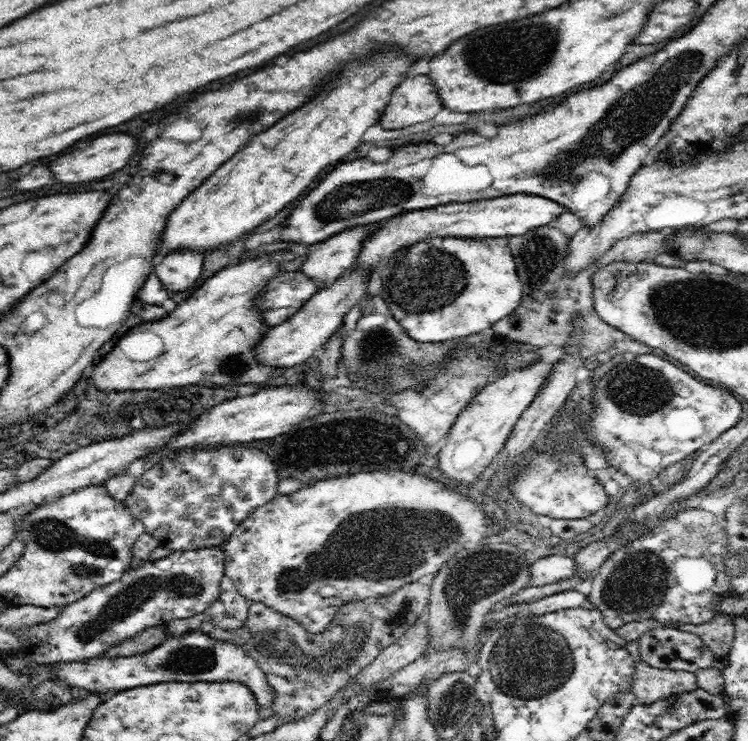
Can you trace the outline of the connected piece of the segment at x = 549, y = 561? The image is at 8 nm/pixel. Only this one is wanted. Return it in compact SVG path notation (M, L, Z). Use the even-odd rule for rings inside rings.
M564 554L554 556L540 556L531 564L532 578L529 586L545 586L554 584L562 580L570 580L578 574L578 567L573 558L566 557Z

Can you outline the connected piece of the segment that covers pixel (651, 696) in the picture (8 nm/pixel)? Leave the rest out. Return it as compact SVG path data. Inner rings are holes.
M639 640L627 642L626 648L635 659L632 686L635 704L649 705L672 694L690 692L699 687L694 672L661 670L648 666L639 656Z

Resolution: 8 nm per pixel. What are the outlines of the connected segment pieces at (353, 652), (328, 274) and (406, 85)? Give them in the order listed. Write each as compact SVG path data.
M416 581L383 597L370 597L346 603L338 609L330 624L319 633L308 632L300 622L256 601L248 602L248 619L240 628L224 630L209 620L204 620L200 624L200 630L210 638L235 642L236 646L242 646L264 671L267 681L274 689L274 700L272 700L271 706L275 712L274 716L279 720L285 720L284 723L296 722L324 706L347 685L352 676L355 677L364 667L372 664L385 648L394 644L408 628L412 627L420 614L424 612L424 608L428 607L430 589L430 585L426 586L426 584Z
M380 224L370 226L366 232L362 226L350 228L339 232L336 236L323 240L321 243L310 245L308 256L302 262L300 271L316 281L319 288L324 288L334 284L345 274L345 271L356 262L362 244L378 230Z
M422 74L416 78L406 78L392 92L392 100L388 102L380 124L384 130L400 130L432 120L440 110L442 102L436 94L436 86L432 86L432 80Z

